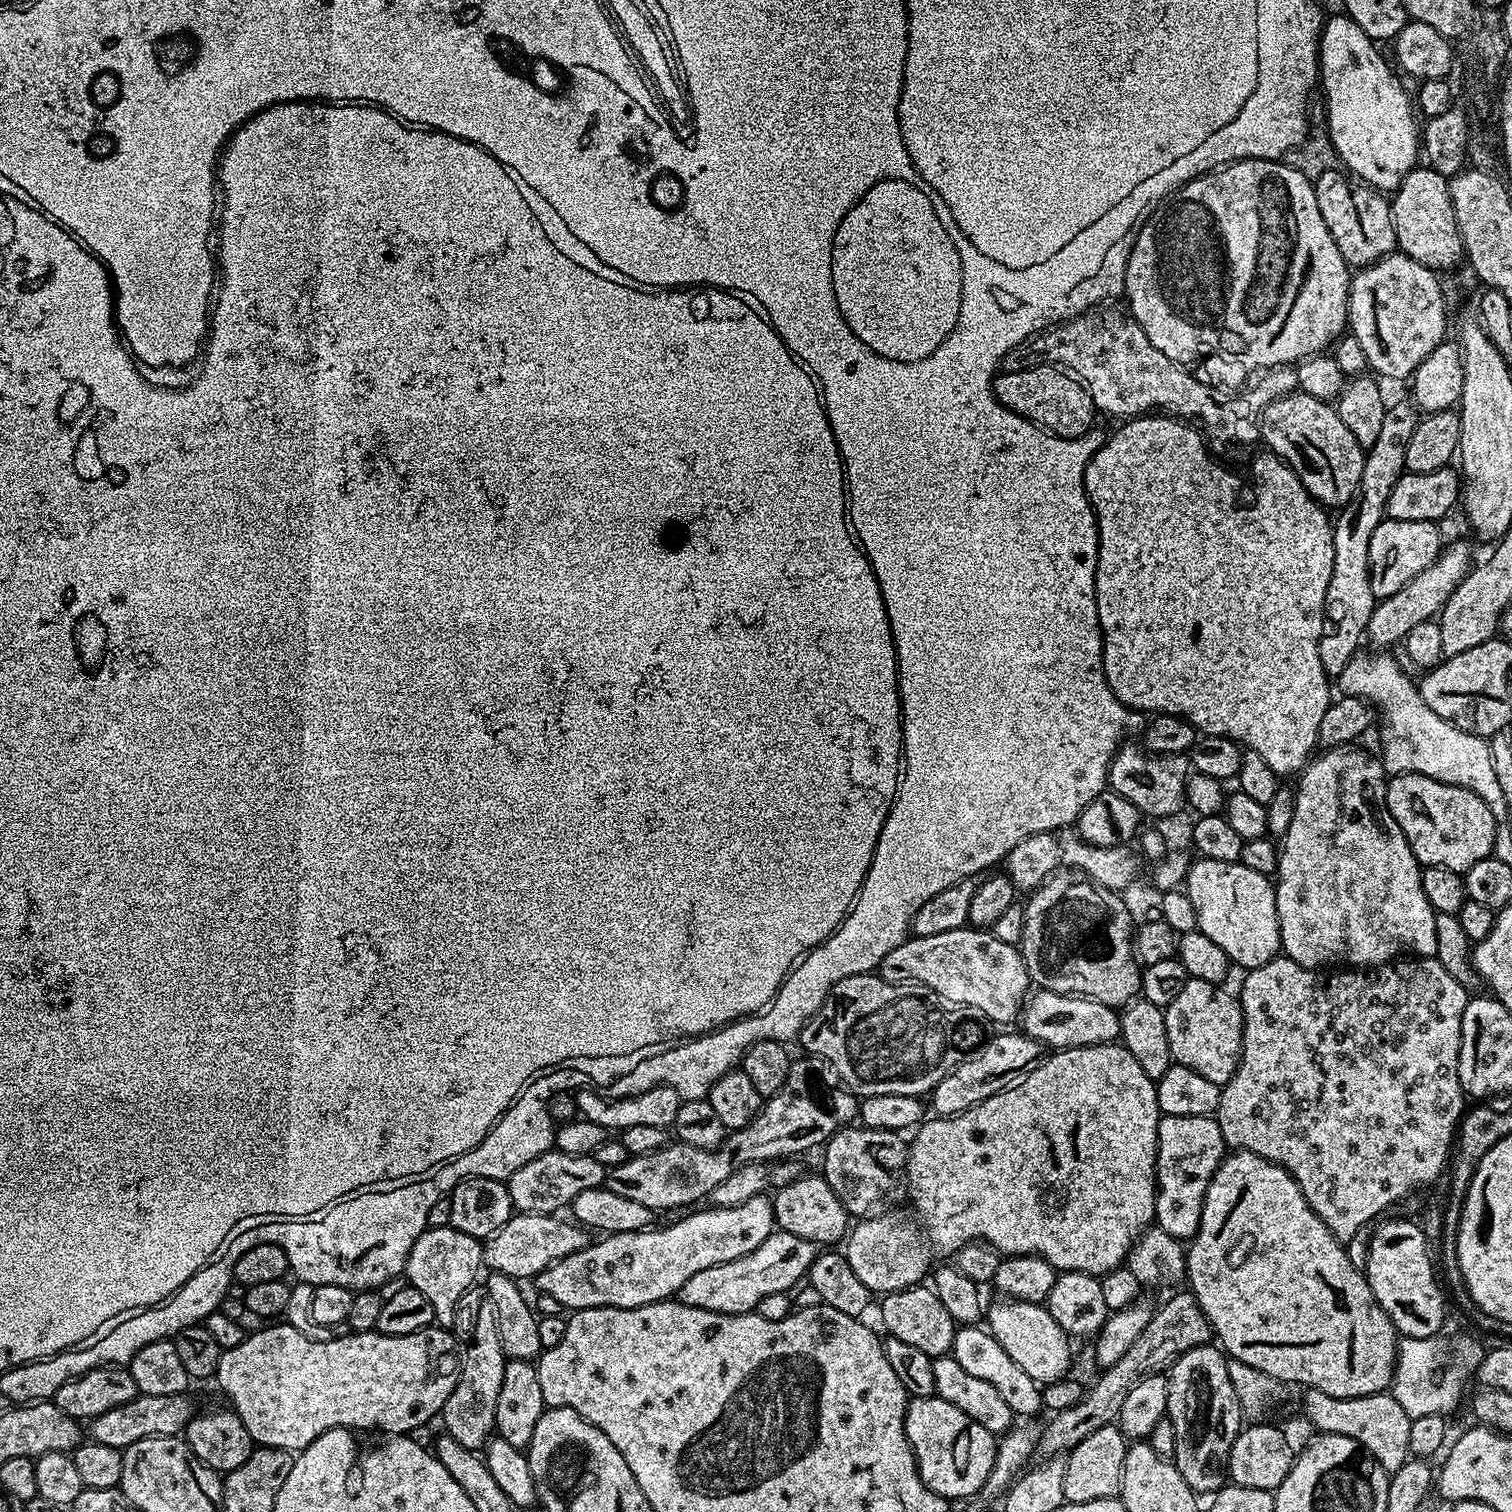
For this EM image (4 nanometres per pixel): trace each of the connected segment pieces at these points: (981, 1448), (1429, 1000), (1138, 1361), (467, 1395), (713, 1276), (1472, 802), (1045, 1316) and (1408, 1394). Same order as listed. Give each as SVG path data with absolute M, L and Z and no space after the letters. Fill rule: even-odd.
M913 1396L909 1399L904 1415L906 1438L916 1455L918 1474L922 1482L934 1494L949 1502L963 1501L982 1490L990 1470L994 1470L997 1437L986 1426L974 1422L970 1414L958 1410L954 1402L946 1402L941 1396Z
M1283 954L1276 955L1270 962L1266 962L1262 966L1251 969L1243 977L1240 992L1238 991L1238 999L1240 1009L1244 1015L1244 1037L1242 1038L1242 1050L1240 1051L1240 1065L1236 1068L1236 1073L1230 1078L1230 1082L1222 1085L1220 1090L1220 1101L1217 1110L1214 1113L1218 1126L1222 1130L1222 1138L1225 1145L1232 1150L1243 1150L1245 1152L1253 1152L1262 1158L1266 1158L1270 1162L1274 1162L1278 1166L1285 1168L1291 1176L1298 1182L1298 1186L1302 1190L1302 1194L1306 1198L1306 1202L1310 1202L1310 1206L1314 1210L1314 1214L1318 1214L1318 1218L1322 1218L1322 1222L1326 1222L1326 1226L1335 1234L1337 1240L1347 1242L1354 1238L1354 1234L1365 1231L1369 1226L1368 1223L1375 1218L1379 1212L1387 1210L1391 1204L1399 1202L1403 1196L1411 1194L1415 1188L1420 1188L1423 1184L1428 1184L1431 1180L1436 1180L1440 1176L1440 1171L1445 1171L1446 1165L1450 1160L1450 1153L1454 1148L1454 1141L1458 1135L1460 1121L1466 1111L1466 1093L1460 1079L1458 1078L1458 1054L1460 1053L1460 1043L1462 1042L1462 1014L1466 1010L1470 996L1465 987L1454 978L1445 966L1440 964L1436 958L1397 958L1390 964L1379 964L1377 968L1369 968L1367 970L1317 970L1315 968L1307 968L1298 962L1289 960Z
M1183 1290L1177 1296L1172 1296L1164 1305L1157 1307L1152 1313L1150 1322L1142 1334L1138 1334L1138 1342L1114 1362L1114 1366L1103 1369L1100 1377L1088 1388L1088 1393L1077 1404L1064 1408L1038 1436L1038 1452L1044 1458L1056 1458L1061 1454L1071 1452L1082 1438L1094 1434L1102 1426L1113 1423L1122 1410L1122 1402L1126 1402L1128 1391L1149 1374L1164 1374L1171 1369L1172 1363L1191 1348L1199 1344L1209 1343L1210 1329L1200 1304L1191 1291Z
M481 1299L480 1309L476 1312L476 1325L472 1328L472 1341L468 1344L468 1353L463 1353L459 1365L460 1376L457 1378L453 1393L446 1398L442 1411L444 1418L443 1431L462 1442L462 1446L480 1450L487 1445L496 1426L496 1407L498 1394L502 1390L502 1374L506 1357L502 1342L498 1338L498 1322L494 1302Z
M774 1230L752 1253L710 1266L709 1269L701 1270L687 1279L679 1290L678 1299L686 1306L743 1316L759 1306L762 1298L791 1293L791 1288L807 1277L817 1255L818 1246L814 1242L798 1238L795 1234Z
M1404 772L1387 781L1384 797L1394 822L1398 822L1402 834L1406 834L1406 842L1410 842L1410 850L1421 866L1442 866L1463 874L1470 866L1474 866L1474 862L1482 862L1497 851L1496 819L1494 814L1490 814L1490 806L1486 806L1478 794L1462 786L1450 786L1422 774Z
M1000 1302L986 1312L986 1328L991 1332L992 1337L1034 1378L1041 1386L1052 1384L1055 1380L1060 1380L1068 1372L1068 1367L1072 1364L1072 1348L1070 1337L1067 1332L1054 1322L1054 1318L1049 1314L1047 1307L1040 1304Z
M1401 1337L1397 1345L1396 1368L1393 1372L1390 1394L1412 1420L1422 1416L1451 1415L1450 1412L1460 1402L1466 1382L1473 1379L1483 1357L1484 1354L1472 1352L1452 1352L1433 1337L1425 1340ZM1438 1371L1441 1372L1440 1376L1428 1377L1428 1372Z

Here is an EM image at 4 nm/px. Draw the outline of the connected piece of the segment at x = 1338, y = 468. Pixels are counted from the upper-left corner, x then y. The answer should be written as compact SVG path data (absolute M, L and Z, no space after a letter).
M1303 392L1282 396L1262 410L1262 436L1277 459L1295 470L1300 484L1306 486L1308 495L1313 492L1351 492L1356 495L1362 482L1360 459L1365 449L1347 429L1335 407Z

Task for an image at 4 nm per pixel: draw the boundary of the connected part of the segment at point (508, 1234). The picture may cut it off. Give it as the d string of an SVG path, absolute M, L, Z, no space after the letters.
M526 1213L513 1215L492 1236L483 1241L485 1269L500 1272L503 1276L535 1278L539 1272L546 1270L554 1262L574 1254L590 1243L590 1236L579 1223L559 1220L559 1215L540 1215Z

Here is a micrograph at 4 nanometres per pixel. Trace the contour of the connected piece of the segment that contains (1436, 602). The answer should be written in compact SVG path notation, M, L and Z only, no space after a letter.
M1456 540L1441 551L1432 565L1423 569L1412 581L1406 582L1402 590L1381 599L1370 614L1370 622L1366 633L1367 643L1372 643L1376 650L1391 649L1391 644L1399 645L1418 626L1418 622L1433 619L1444 608L1444 603L1454 594L1454 590L1464 577L1472 571L1472 548L1464 540Z

